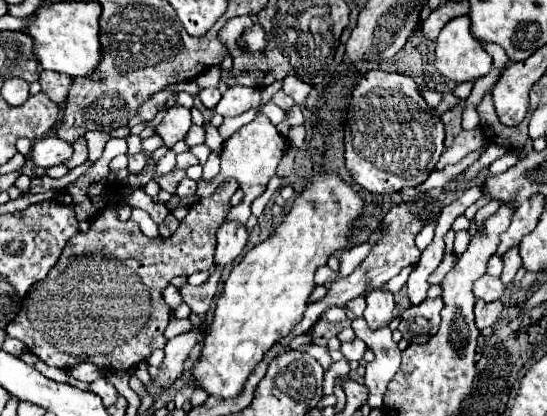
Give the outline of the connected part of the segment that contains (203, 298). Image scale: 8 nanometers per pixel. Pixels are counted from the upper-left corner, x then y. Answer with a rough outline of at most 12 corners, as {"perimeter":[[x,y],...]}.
{"perimeter":[[222,267],[200,287],[184,285],[180,295],[194,315],[204,317],[216,295]]}

